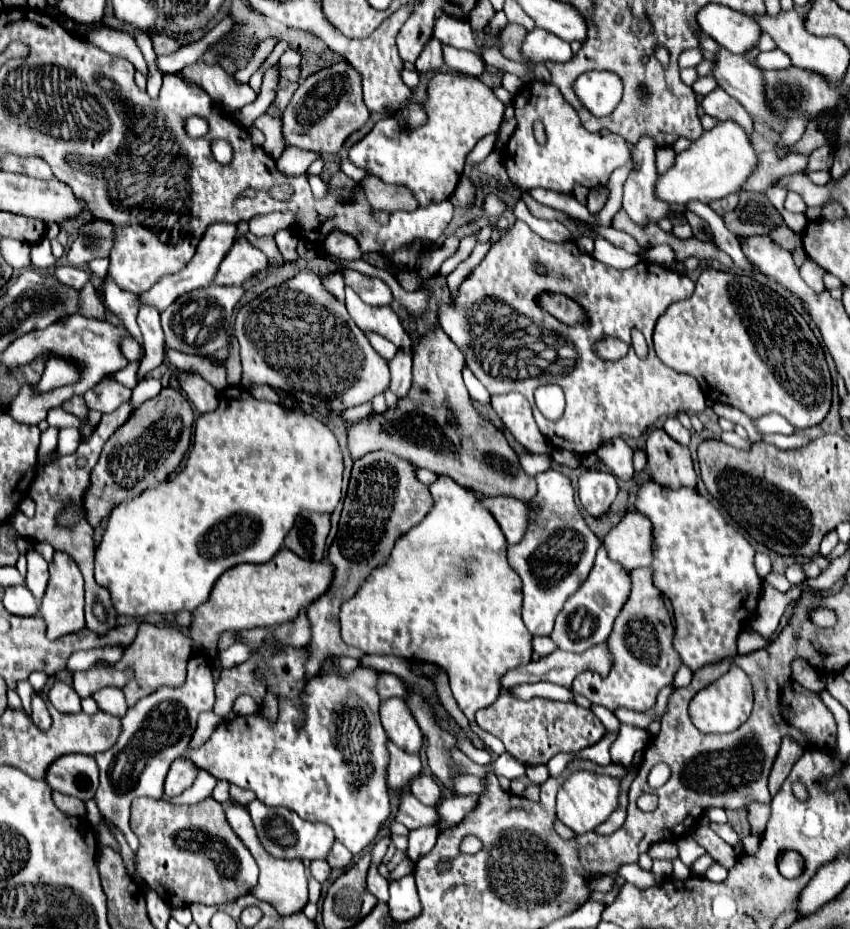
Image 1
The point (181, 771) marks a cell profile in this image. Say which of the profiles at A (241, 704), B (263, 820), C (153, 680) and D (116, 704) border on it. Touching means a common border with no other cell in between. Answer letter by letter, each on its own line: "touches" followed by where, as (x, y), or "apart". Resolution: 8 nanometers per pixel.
A: apart
B: apart
C: apart
D: apart

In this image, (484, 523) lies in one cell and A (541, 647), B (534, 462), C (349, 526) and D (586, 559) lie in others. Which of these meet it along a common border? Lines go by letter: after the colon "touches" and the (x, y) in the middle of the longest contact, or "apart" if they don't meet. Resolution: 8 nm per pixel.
A: touches (531, 643)
B: apart
C: touches (375, 568)
D: touches (521, 591)

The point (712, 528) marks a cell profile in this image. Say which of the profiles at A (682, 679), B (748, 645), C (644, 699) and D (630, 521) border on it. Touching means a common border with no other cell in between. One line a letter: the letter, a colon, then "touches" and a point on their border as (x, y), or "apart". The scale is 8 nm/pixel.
A: touches (688, 666)
B: touches (736, 641)
C: touches (674, 645)
D: touches (653, 534)

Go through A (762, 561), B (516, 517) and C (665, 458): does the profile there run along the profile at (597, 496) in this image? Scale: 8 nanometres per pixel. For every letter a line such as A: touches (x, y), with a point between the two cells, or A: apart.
A: apart
B: apart
C: apart

